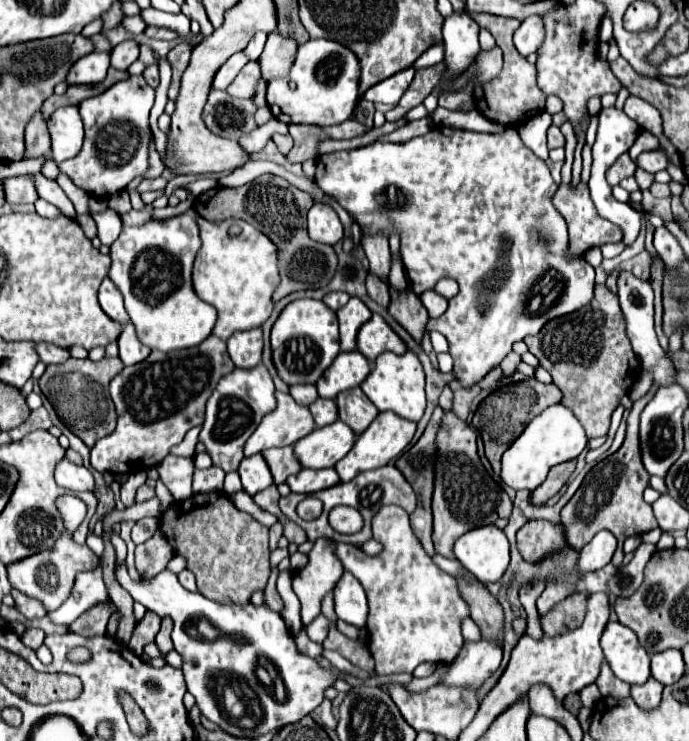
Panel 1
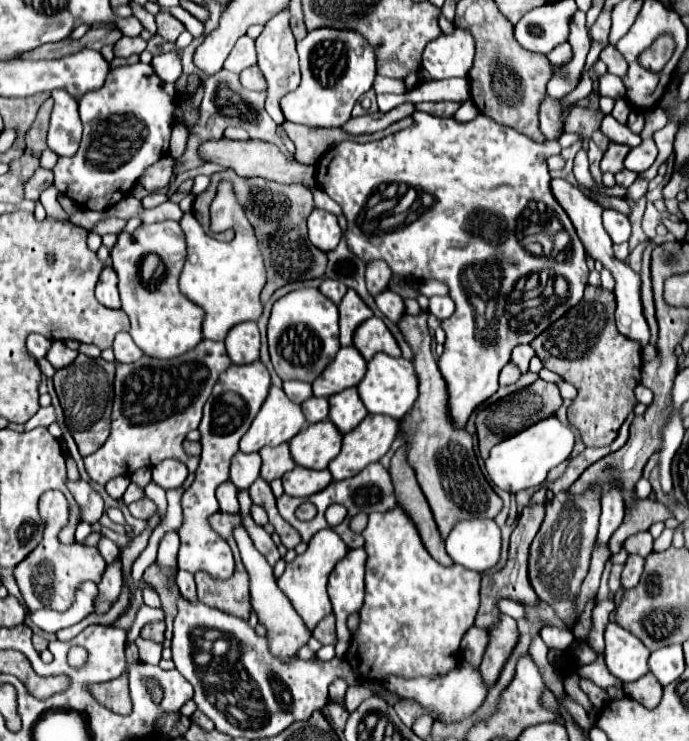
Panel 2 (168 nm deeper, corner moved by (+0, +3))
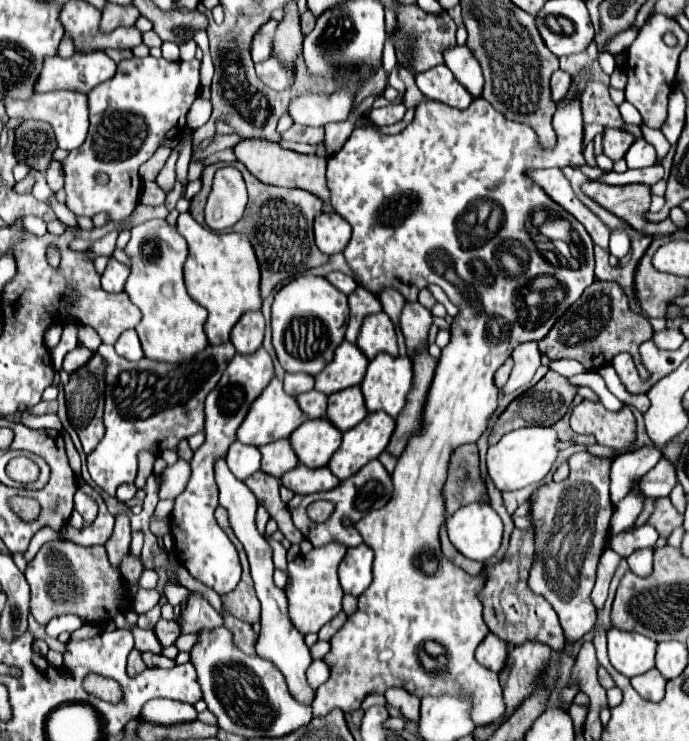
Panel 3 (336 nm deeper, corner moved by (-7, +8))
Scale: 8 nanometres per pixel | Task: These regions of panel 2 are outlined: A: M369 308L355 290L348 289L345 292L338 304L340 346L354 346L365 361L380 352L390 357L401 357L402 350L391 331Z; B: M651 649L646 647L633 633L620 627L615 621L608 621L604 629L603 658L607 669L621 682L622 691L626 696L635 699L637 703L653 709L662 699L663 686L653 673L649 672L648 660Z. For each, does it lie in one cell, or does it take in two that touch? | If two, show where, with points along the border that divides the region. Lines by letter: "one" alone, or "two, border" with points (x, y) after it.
A: two, border (373, 316), (367, 318), (354, 331), (352, 345)
B: two, border (648, 672), (639, 678), (621, 683)

